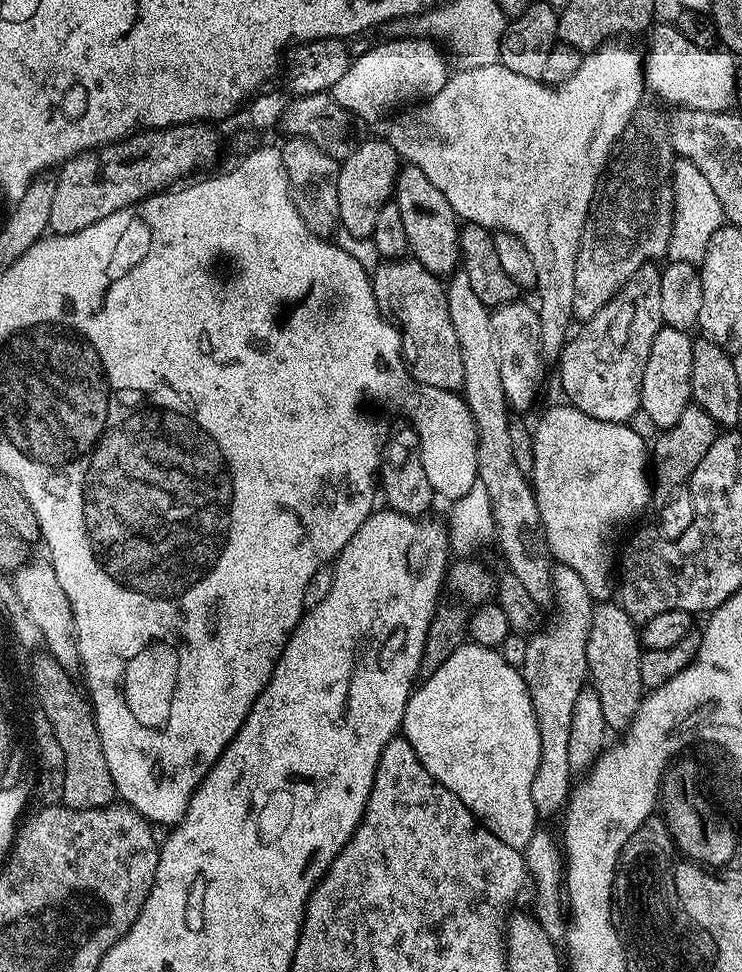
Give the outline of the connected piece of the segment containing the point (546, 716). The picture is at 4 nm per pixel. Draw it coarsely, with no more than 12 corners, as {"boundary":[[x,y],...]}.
{"boundary":[[552,570],[556,620],[532,633],[524,681],[542,742],[537,817],[565,811],[570,717],[589,675],[594,601]]}

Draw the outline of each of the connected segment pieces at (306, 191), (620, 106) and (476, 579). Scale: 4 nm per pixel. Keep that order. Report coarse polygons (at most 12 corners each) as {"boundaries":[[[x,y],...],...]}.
{"boundaries":[[[314,142],[280,148],[294,206],[316,236],[337,231],[339,163]],[[609,42],[565,84],[453,71],[388,143],[534,258],[540,351],[608,161],[645,103]],[[472,558],[444,577],[423,648],[426,677],[467,639],[474,607],[487,603],[495,575]]]}

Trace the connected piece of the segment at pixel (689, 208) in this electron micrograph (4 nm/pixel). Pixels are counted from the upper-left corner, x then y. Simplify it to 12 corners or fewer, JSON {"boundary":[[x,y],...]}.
{"boundary":[[677,159],[667,259],[699,266],[725,223],[702,170]]}

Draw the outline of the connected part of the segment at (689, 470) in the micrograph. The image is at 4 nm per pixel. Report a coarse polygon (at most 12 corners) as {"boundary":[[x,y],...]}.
{"boundary":[[693,402],[650,444],[657,505],[691,481],[718,425]]}

